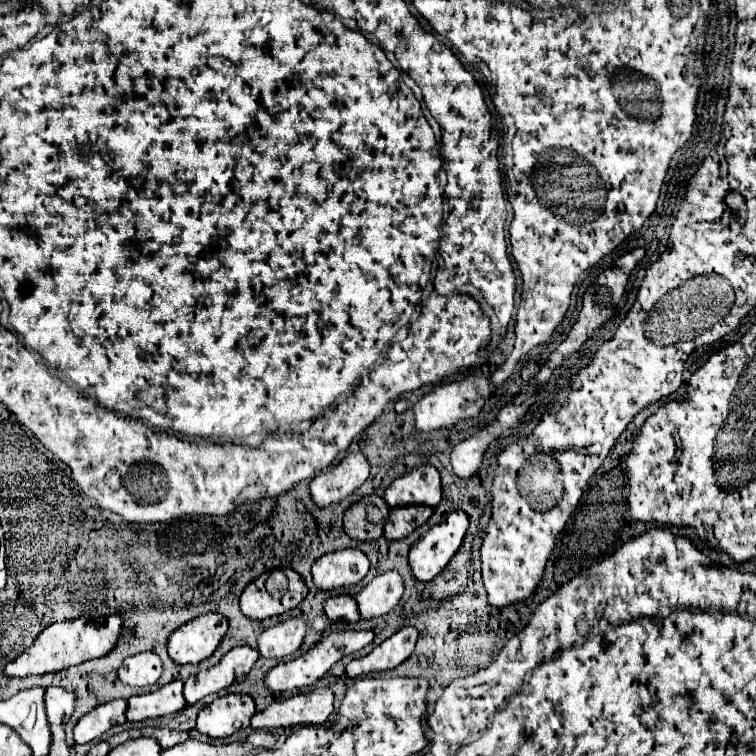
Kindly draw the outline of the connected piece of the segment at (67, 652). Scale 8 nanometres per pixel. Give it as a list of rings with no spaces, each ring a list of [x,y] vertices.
[[[111,615],[103,621],[87,621],[87,619],[73,619],[63,623],[53,623],[39,633],[31,647],[27,647],[15,661],[7,663],[3,669],[5,677],[29,677],[29,675],[45,675],[53,671],[61,671],[91,659],[99,659],[107,655],[121,633],[123,619],[119,615]]]

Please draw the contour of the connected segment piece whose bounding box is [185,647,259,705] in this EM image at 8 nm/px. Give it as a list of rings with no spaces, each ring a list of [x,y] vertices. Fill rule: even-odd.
[[[235,647],[223,655],[223,659],[197,675],[191,675],[185,681],[185,699],[189,705],[201,701],[205,695],[219,693],[227,689],[231,683],[243,679],[251,667],[255,665],[259,651],[253,647]]]

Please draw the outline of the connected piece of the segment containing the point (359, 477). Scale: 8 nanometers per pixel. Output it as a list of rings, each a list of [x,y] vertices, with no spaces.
[[[361,451],[349,453],[337,467],[319,473],[311,481],[311,497],[319,507],[329,507],[357,491],[367,477],[369,477],[367,457]]]

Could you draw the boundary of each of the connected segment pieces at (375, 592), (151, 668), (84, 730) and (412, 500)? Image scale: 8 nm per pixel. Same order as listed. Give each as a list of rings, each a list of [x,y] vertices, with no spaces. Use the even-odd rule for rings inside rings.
[[[397,571],[383,573],[375,577],[367,587],[363,587],[357,595],[357,609],[361,619],[371,619],[379,615],[387,615],[403,595],[403,581]]]
[[[145,651],[145,653],[127,657],[119,667],[117,677],[121,683],[131,687],[149,687],[157,683],[157,679],[161,677],[161,671],[163,671],[163,665],[159,655]]]
[[[115,699],[105,705],[97,705],[93,711],[83,715],[77,725],[73,727],[73,737],[75,743],[89,743],[97,737],[101,737],[105,731],[109,731],[113,725],[125,723],[125,709],[127,701],[125,699]]]
[[[421,465],[401,475],[385,489],[385,501],[389,507],[401,505],[431,505],[441,501],[441,479],[433,465]]]

